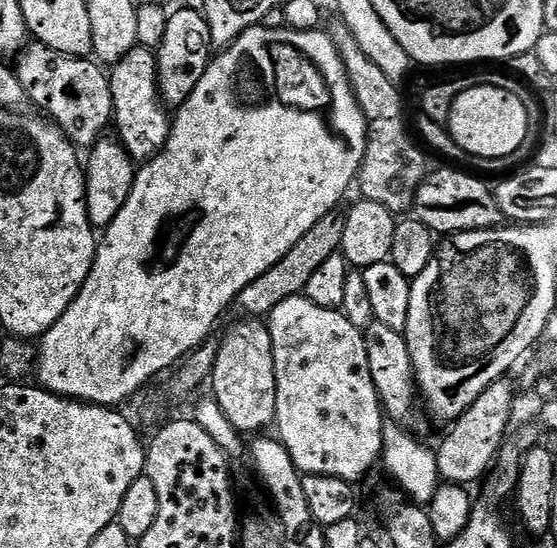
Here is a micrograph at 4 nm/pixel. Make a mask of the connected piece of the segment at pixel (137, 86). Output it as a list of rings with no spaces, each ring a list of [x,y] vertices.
[[[137,46],[130,54],[123,56],[110,72],[112,86],[112,108],[114,128],[120,131],[119,143],[124,145],[128,155],[136,162],[155,160],[172,137],[173,117],[160,94],[160,73],[158,56],[151,48]]]

